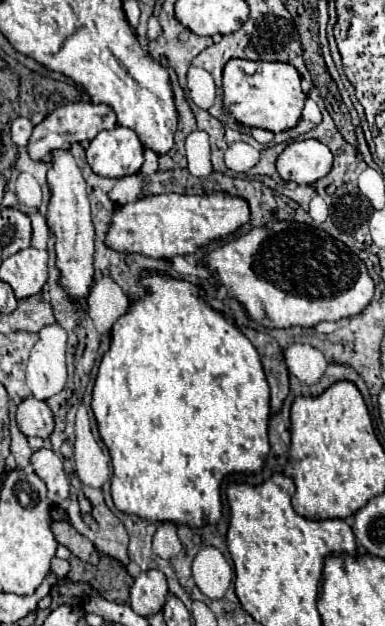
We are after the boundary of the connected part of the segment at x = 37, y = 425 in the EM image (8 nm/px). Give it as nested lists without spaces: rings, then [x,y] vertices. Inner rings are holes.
[[[35,397],[23,399],[17,407],[17,425],[27,437],[41,437],[49,441],[55,421],[53,421],[53,411],[45,401],[39,401]]]

